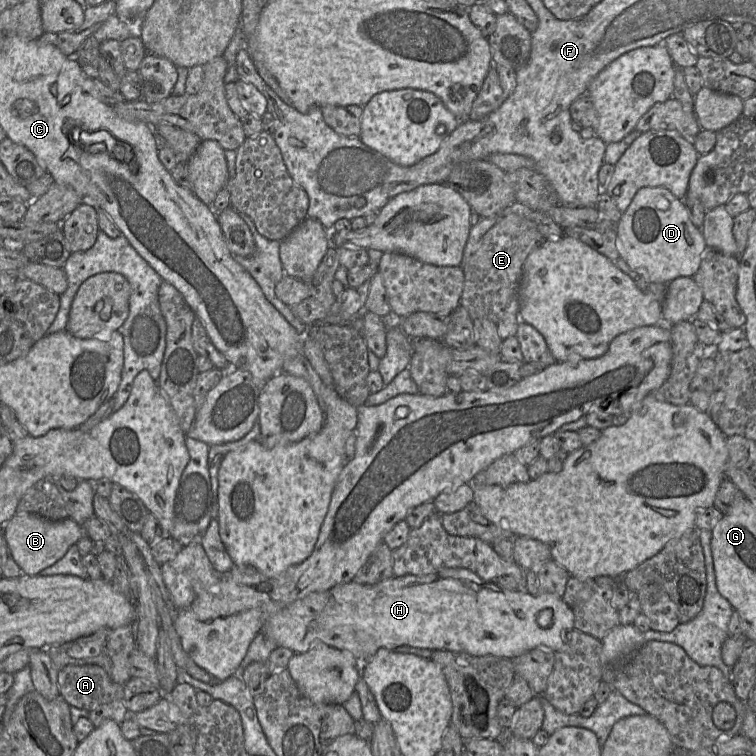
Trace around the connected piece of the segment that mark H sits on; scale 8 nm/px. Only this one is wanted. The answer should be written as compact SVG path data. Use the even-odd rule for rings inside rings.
M445 568L437 573L392 577L374 585L348 582L327 591L312 593L283 608L265 623L262 632L276 646L295 653L308 651L317 643L350 651L360 663L370 660L380 648L393 650L408 645L430 650L465 652L472 656L495 655L513 659L534 648L559 651L566 642L566 634L574 629L574 614L562 598L552 593L532 595L508 590L495 581L485 581L466 568ZM544 609L553 612L549 627L540 627L537 618Z

